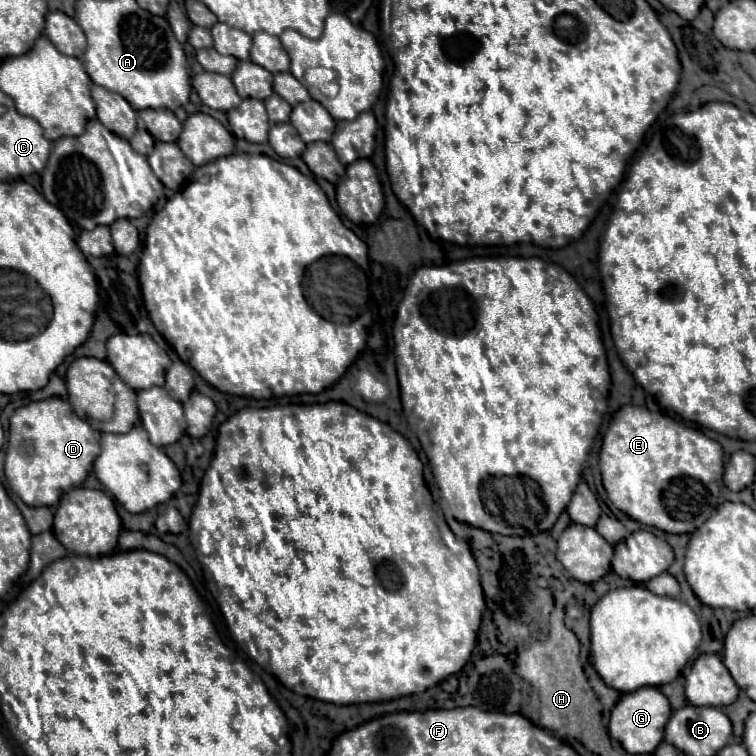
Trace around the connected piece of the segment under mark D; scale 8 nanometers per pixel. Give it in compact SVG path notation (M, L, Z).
M49 397L15 409L9 427L5 477L11 489L27 505L53 507L67 489L85 481L89 467L99 455L99 441L91 425L75 415L69 401Z

